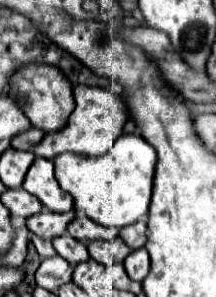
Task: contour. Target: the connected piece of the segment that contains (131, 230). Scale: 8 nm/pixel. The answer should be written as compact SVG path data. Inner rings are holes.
M141 221L133 223L133 225L127 225L127 227L121 229L119 235L123 237L123 241L127 241L127 245L131 249L141 249L147 243L147 225L141 223Z

